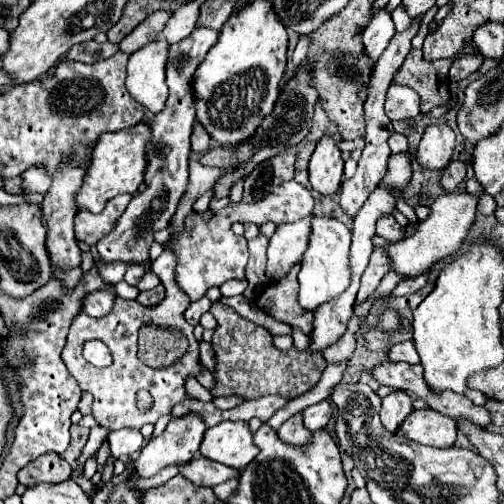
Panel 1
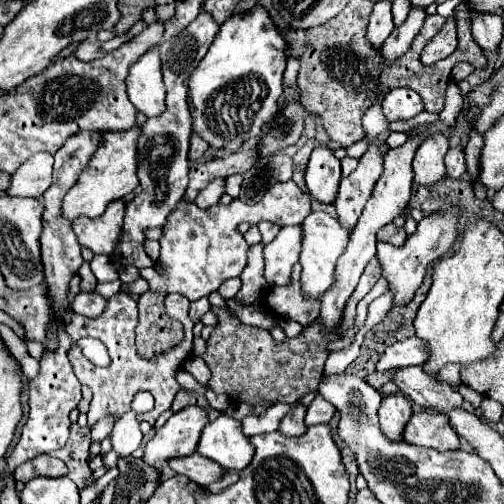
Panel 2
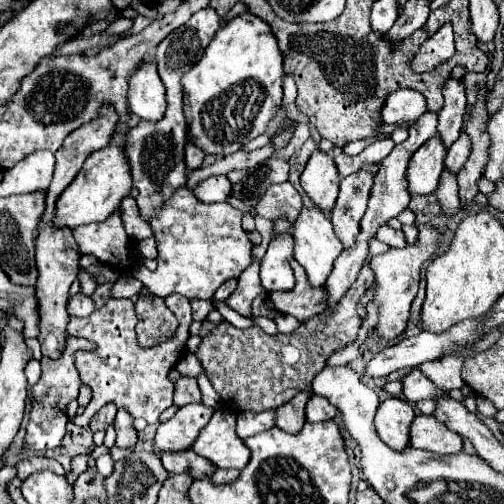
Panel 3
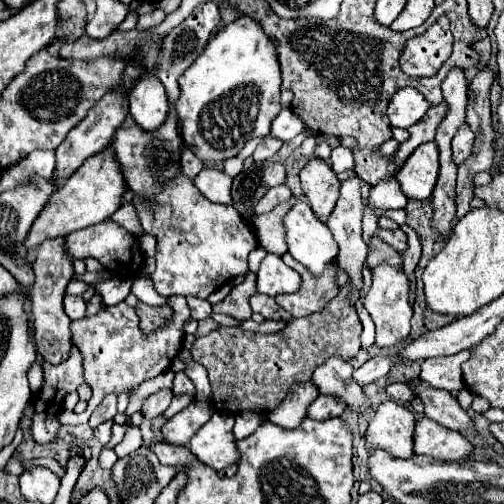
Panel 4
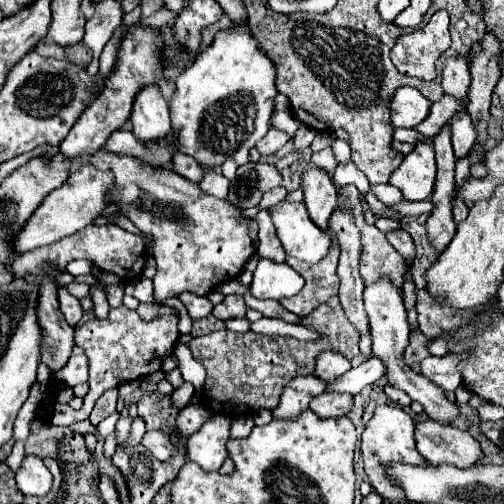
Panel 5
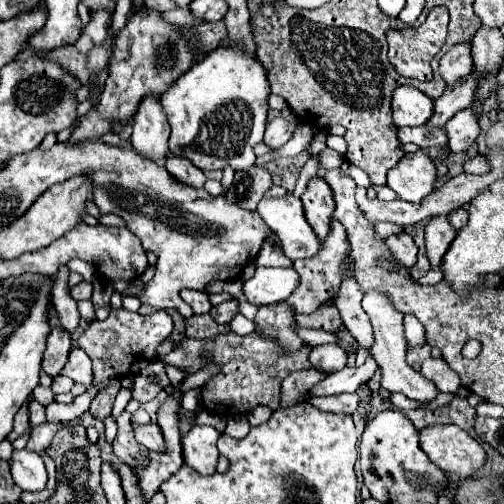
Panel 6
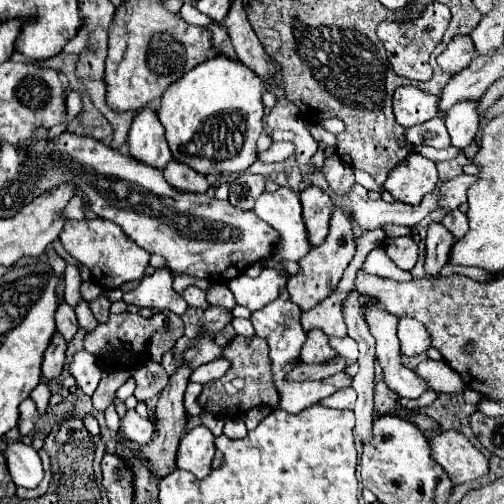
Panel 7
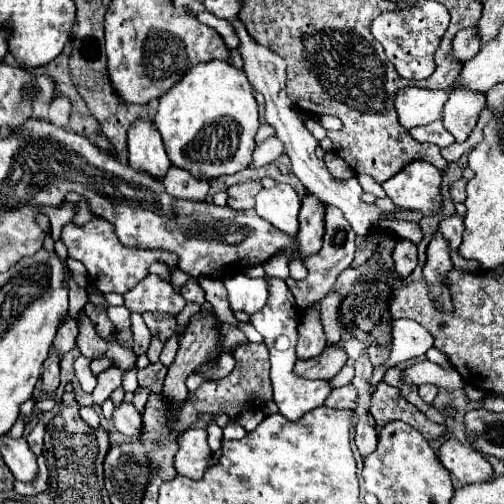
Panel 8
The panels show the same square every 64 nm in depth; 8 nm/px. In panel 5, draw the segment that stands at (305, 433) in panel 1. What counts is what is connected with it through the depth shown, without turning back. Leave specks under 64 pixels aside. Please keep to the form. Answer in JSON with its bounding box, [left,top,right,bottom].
[272,376,326,420]

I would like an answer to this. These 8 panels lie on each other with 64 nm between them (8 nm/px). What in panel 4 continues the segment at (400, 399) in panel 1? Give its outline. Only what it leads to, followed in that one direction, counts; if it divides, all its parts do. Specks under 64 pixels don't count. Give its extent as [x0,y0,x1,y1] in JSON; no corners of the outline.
[364,400,414,458]

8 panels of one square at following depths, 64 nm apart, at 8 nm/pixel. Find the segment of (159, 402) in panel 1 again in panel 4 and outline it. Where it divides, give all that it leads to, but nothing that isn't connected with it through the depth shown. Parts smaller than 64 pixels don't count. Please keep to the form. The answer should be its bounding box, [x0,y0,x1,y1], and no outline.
[58,296,190,424]

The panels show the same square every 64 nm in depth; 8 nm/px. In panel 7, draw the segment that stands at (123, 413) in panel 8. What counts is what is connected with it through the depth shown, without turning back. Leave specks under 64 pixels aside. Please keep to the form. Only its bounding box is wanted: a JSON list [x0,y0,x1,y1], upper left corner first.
[120,410,156,444]

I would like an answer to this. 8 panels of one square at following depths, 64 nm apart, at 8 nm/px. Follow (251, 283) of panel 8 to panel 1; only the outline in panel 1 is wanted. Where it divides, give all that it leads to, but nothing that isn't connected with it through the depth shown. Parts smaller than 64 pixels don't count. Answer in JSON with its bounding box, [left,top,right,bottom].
[266,216,312,280]

